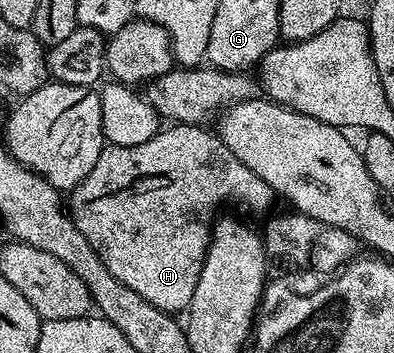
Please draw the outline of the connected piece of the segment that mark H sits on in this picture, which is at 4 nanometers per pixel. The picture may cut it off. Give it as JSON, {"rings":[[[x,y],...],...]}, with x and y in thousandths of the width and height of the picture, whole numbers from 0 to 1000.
{"rings":[[[437,348],[406,368],[388,391],[378,391],[378,402],[358,402],[358,414],[264,416],[261,433],[246,448],[246,470],[236,470],[231,490],[175,544],[175,609],[188,623],[195,652],[206,652],[206,663],[216,663],[216,674],[226,680],[226,697],[236,697],[236,708],[256,731],[256,742],[266,748],[277,776],[287,776],[287,788],[297,788],[297,799],[307,799],[327,822],[338,822],[358,844],[368,844],[368,856],[398,867],[398,878],[411,884],[464,890],[482,875],[490,822],[500,822],[500,788],[510,788],[510,765],[525,728],[525,700],[533,697],[541,677],[536,609],[574,567],[596,564],[627,601],[678,601],[688,589],[688,575],[701,575],[703,567],[695,538],[662,504],[652,504],[652,493],[642,493],[642,482],[632,482],[632,470],[622,470],[607,456],[591,436],[591,425],[581,425],[581,414],[571,414],[571,402],[558,397],[543,371],[523,374],[525,368],[523,360],[503,351]]]}

